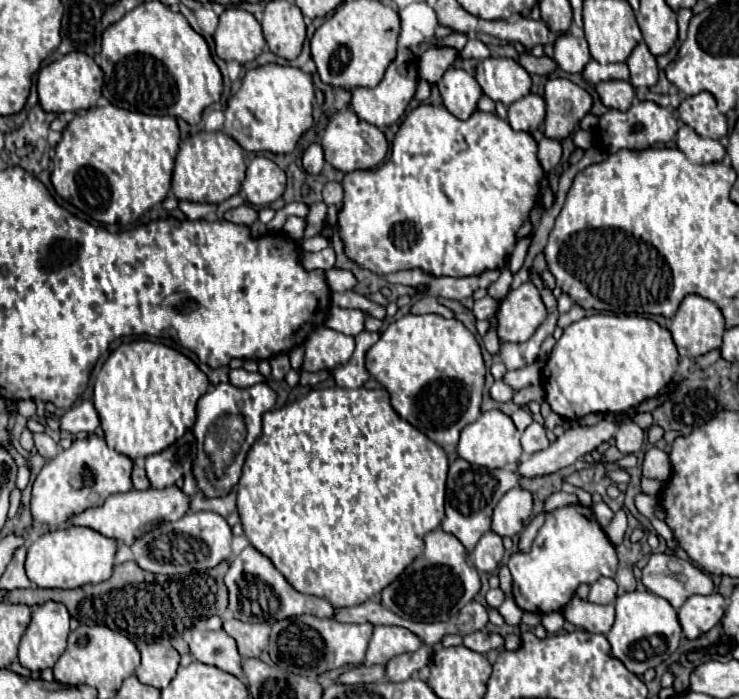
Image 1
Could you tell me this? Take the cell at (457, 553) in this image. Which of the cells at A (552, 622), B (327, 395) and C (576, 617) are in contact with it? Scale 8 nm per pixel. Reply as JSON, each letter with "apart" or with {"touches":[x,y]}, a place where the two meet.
{"A":"apart","B":{"touches":[413,561]},"C":"apart"}

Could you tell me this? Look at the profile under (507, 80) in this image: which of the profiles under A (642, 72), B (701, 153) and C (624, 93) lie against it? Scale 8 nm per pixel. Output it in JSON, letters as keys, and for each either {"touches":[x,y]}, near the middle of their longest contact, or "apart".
{"A":"apart","B":"apart","C":"apart"}

